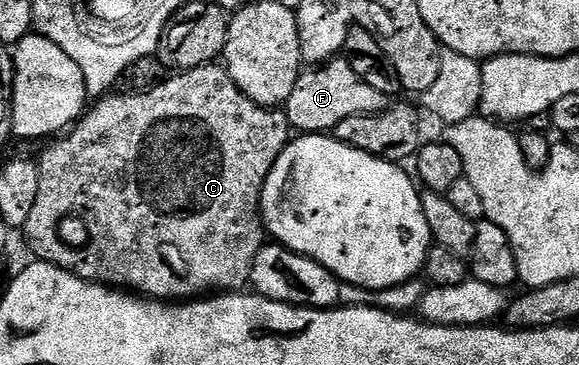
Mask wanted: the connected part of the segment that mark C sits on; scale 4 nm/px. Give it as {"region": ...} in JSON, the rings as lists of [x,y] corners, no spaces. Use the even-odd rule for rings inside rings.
{"region":[[[218,63],[206,64],[188,72],[172,75],[148,92],[126,94],[127,96],[115,95],[108,94],[102,97],[96,103],[99,105],[95,109],[92,107],[66,135],[59,138],[64,140],[56,139],[56,144],[45,149],[43,157],[38,157],[37,202],[33,202],[33,211],[22,227],[22,231],[27,232],[28,246],[39,255],[36,257],[40,261],[56,264],[60,270],[72,272],[78,279],[89,284],[102,284],[112,290],[127,289],[156,302],[187,302],[204,294],[235,294],[246,289],[251,282],[253,262],[265,243],[265,225],[261,211],[263,187],[277,158],[286,150],[293,136],[286,111],[264,108],[262,104],[250,100],[233,82],[226,67]],[[70,216],[80,216],[87,227],[87,245],[84,248],[70,248],[66,238],[59,233],[63,220],[69,219]]]}

